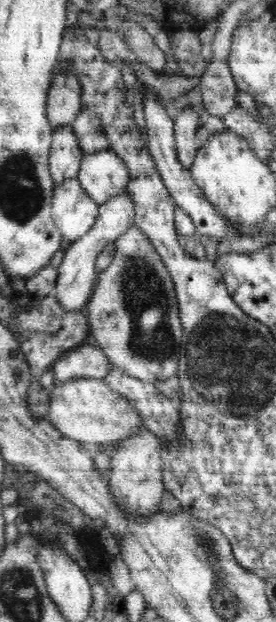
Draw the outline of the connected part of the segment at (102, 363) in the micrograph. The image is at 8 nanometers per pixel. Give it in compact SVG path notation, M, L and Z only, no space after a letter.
M75 346L65 352L51 370L55 376L55 383L61 385L80 376L87 378L104 379L113 363L110 362L103 349L98 346Z

